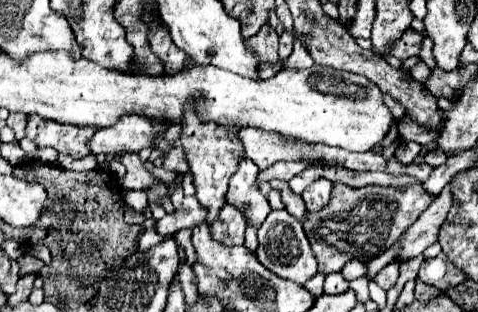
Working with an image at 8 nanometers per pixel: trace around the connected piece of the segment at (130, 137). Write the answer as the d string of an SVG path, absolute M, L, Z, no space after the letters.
M123 115L119 123L111 127L97 129L97 133L89 139L89 149L93 155L123 155L123 153L137 153L155 139L151 139L153 123L143 119L141 115Z

